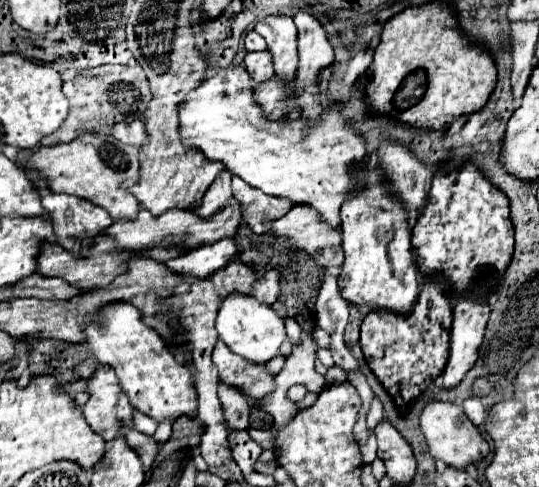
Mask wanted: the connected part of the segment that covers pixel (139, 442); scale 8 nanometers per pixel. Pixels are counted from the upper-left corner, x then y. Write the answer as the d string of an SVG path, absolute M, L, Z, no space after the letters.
M127 429L125 431L125 437L129 439L129 445L131 447L137 447L137 453L145 465L145 469L149 469L153 465L153 459L157 457L157 451L159 451L159 445L151 435L145 435L137 429Z

